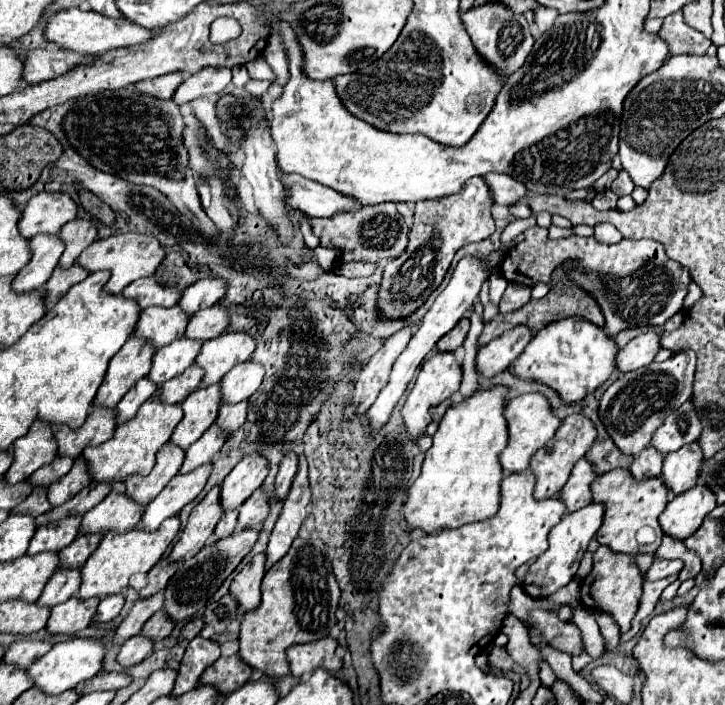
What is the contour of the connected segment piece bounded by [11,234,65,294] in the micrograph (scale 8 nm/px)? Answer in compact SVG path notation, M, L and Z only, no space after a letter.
M51 234L33 236L29 240L29 248L33 254L31 260L13 278L13 284L11 284L17 294L25 294L25 292L33 292L33 290L41 288L49 280L49 276L53 274L59 256L65 250L63 242Z

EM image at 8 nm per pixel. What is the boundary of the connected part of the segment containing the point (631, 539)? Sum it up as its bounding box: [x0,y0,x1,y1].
[593,468,671,554]

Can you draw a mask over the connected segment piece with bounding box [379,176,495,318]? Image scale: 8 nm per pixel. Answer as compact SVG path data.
M469 178L467 186L451 198L423 200L415 208L415 224L409 232L409 244L405 252L385 266L381 292L379 292L379 310L389 318L401 318L417 310L429 294L441 284L445 272L451 266L455 252L469 244L489 238L495 232L495 220L491 216L493 194L485 178Z

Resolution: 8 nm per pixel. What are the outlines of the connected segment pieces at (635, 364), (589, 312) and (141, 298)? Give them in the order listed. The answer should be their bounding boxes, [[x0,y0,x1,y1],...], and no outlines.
[[617,330,659,372],[479,264,605,344],[123,276,181,310]]

